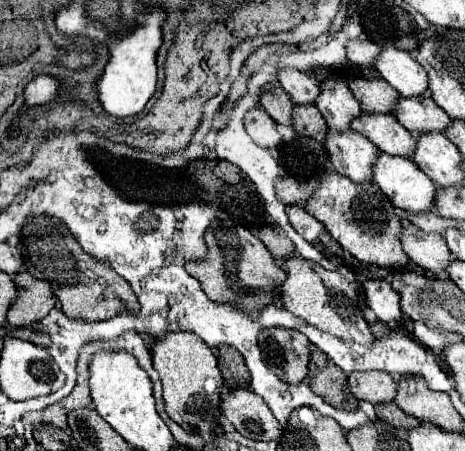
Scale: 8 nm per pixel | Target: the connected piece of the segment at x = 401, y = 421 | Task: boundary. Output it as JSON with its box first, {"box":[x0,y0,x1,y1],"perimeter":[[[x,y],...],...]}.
{"box":[376,404,420,430],"perimeter":[[[382,404],[382,406],[376,406],[376,412],[378,412],[378,418],[382,418],[386,424],[394,426],[394,428],[402,428],[402,430],[410,430],[410,428],[416,428],[420,422],[408,414],[404,414],[396,404]]]}

